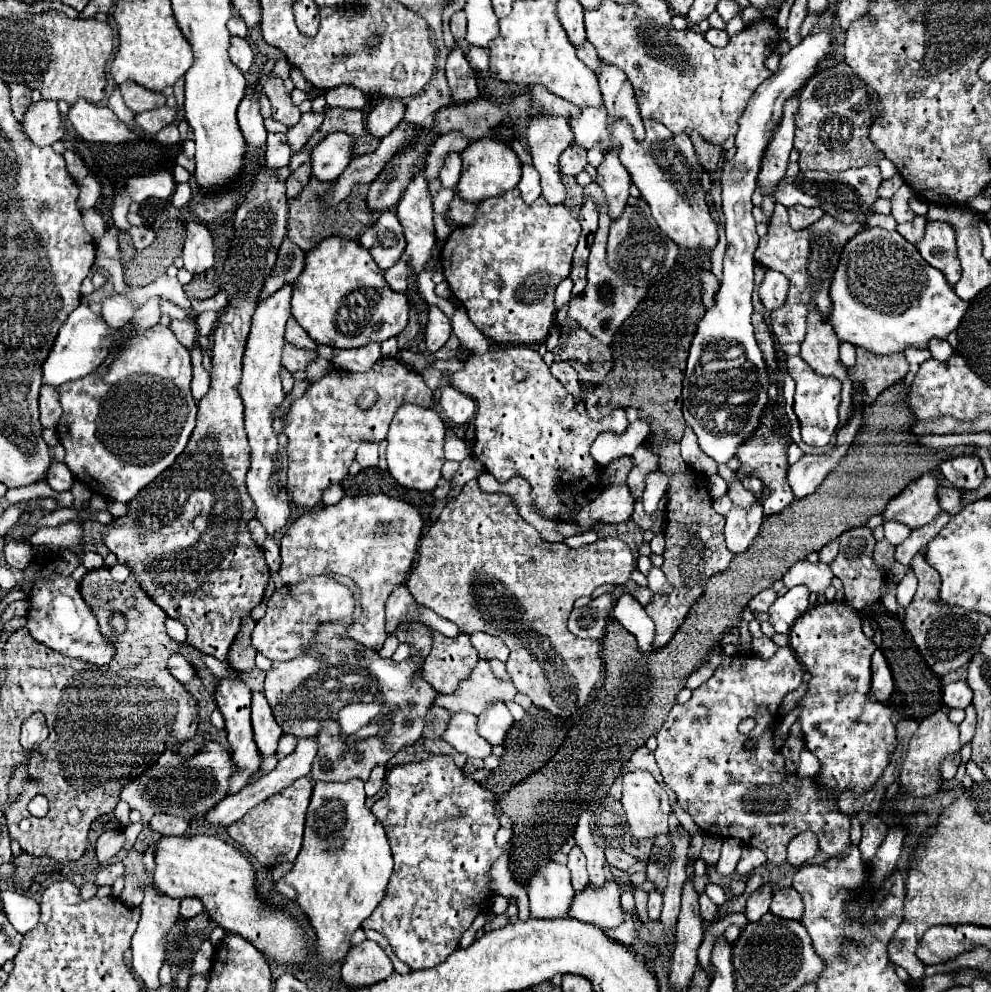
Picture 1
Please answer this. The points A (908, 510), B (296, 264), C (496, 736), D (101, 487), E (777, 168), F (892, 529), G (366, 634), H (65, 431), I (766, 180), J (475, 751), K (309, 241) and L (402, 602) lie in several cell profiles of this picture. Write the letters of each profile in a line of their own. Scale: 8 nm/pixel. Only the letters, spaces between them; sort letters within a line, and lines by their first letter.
A
B
C
D H
E I
F
G
J
K
L

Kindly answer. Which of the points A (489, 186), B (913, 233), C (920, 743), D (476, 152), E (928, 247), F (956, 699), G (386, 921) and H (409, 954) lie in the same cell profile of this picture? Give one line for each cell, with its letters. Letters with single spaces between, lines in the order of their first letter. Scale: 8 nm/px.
A D
B
C
E
F
G H

